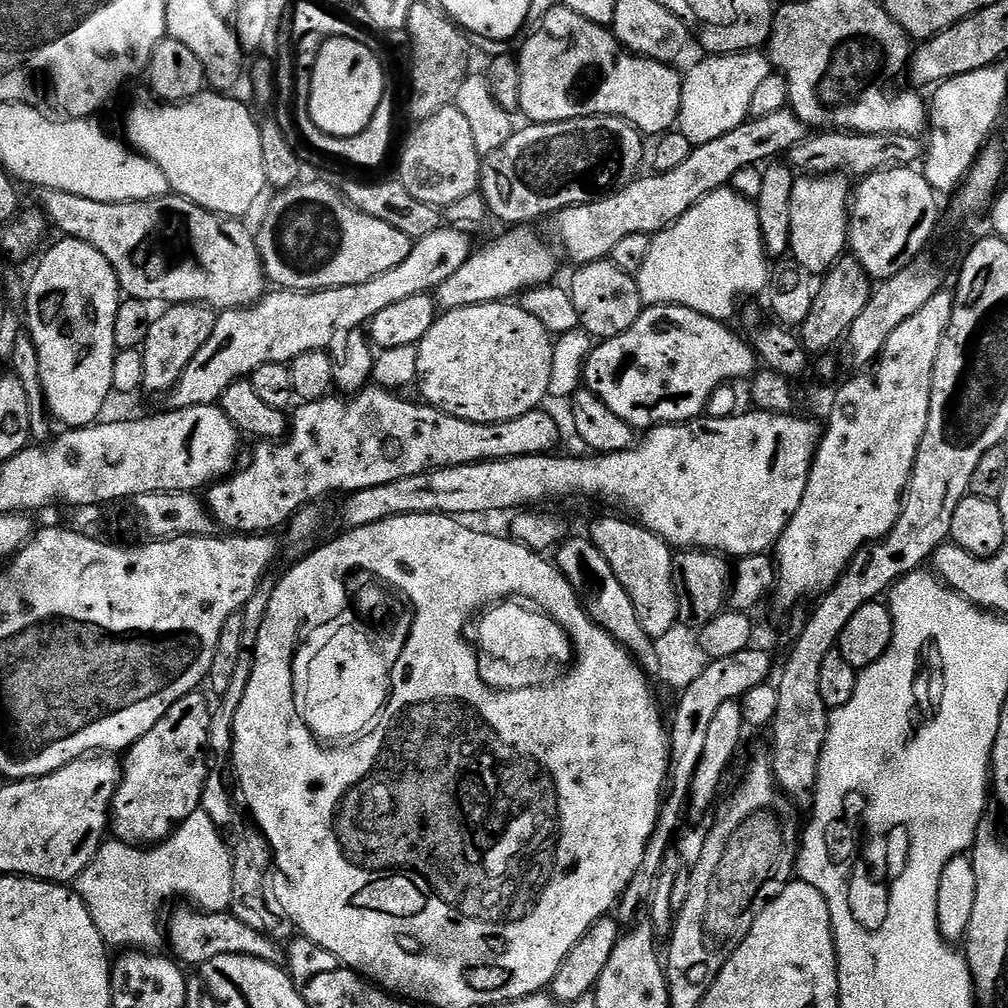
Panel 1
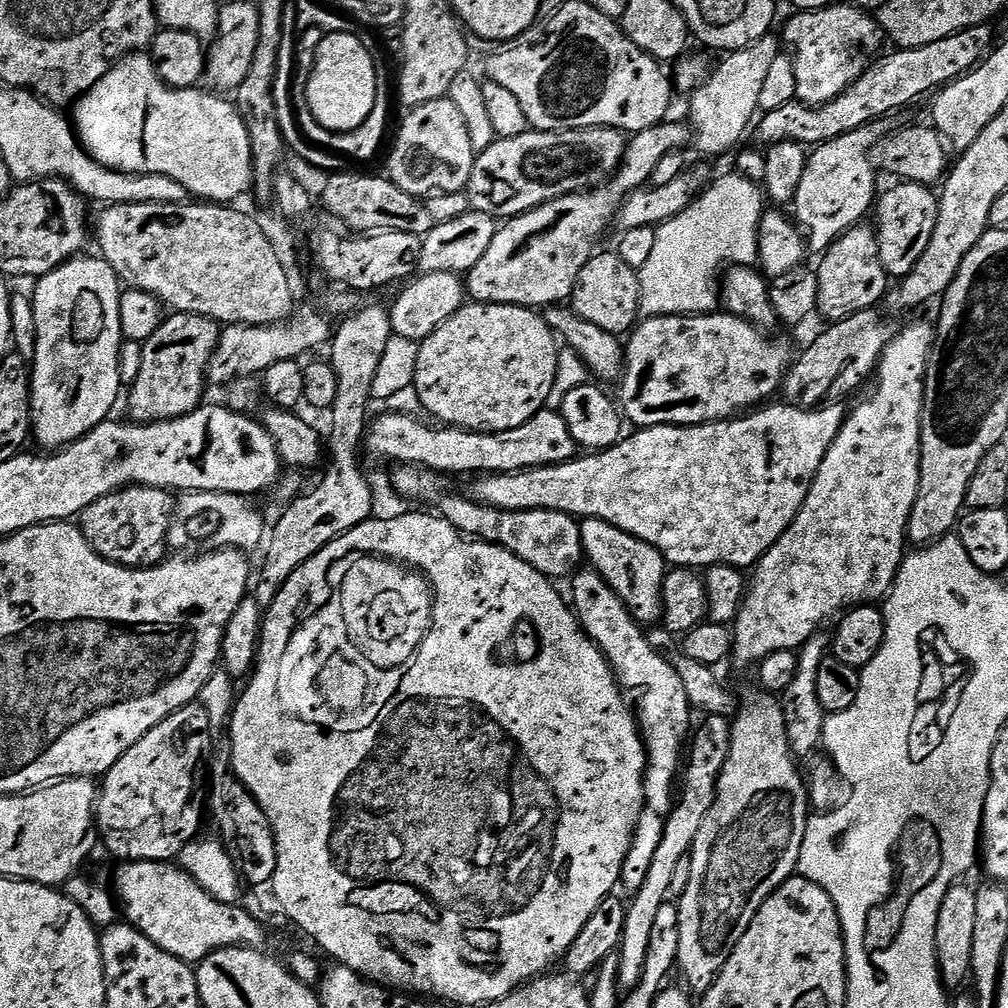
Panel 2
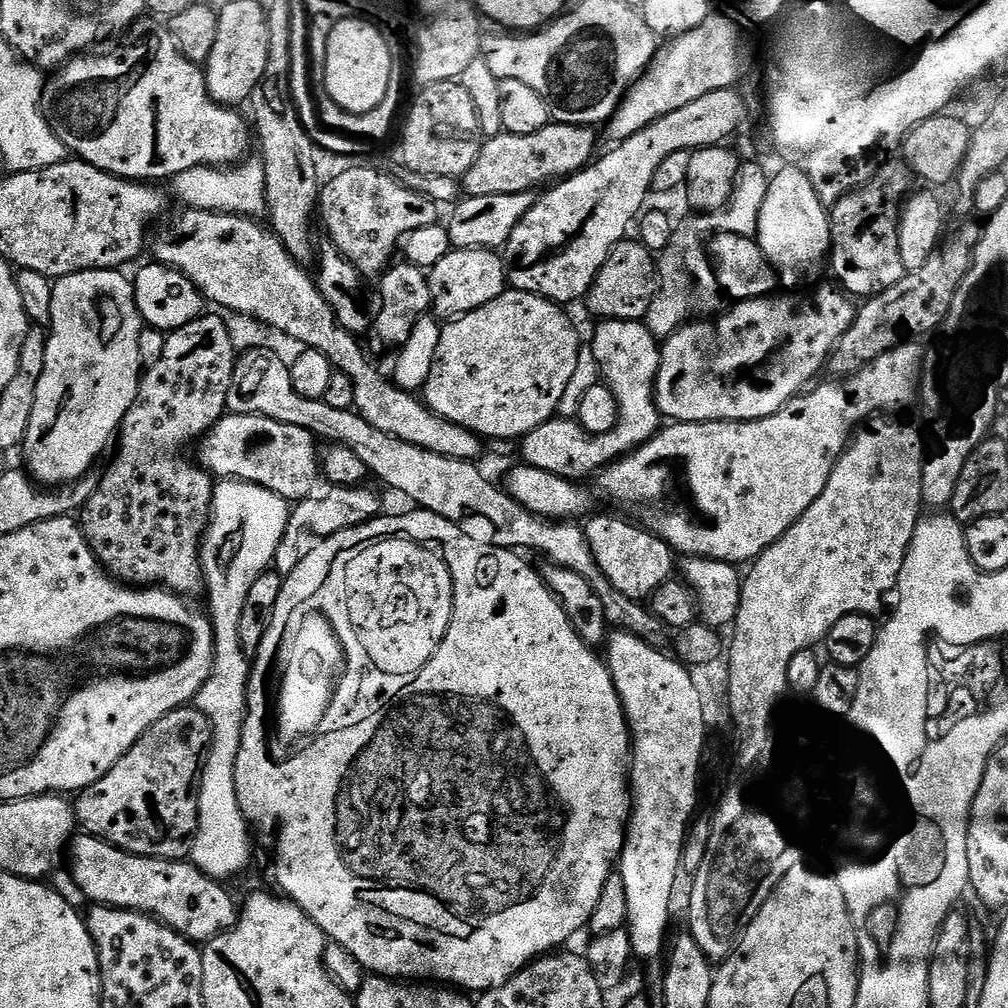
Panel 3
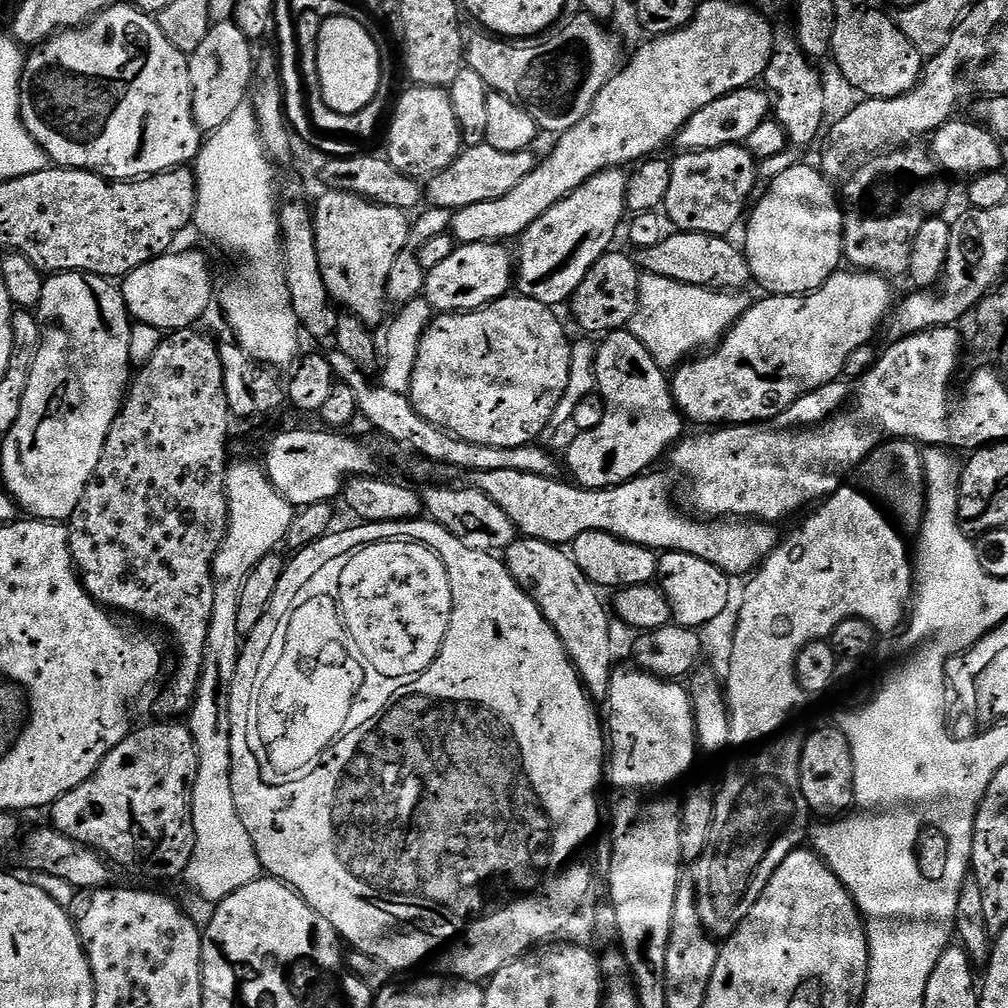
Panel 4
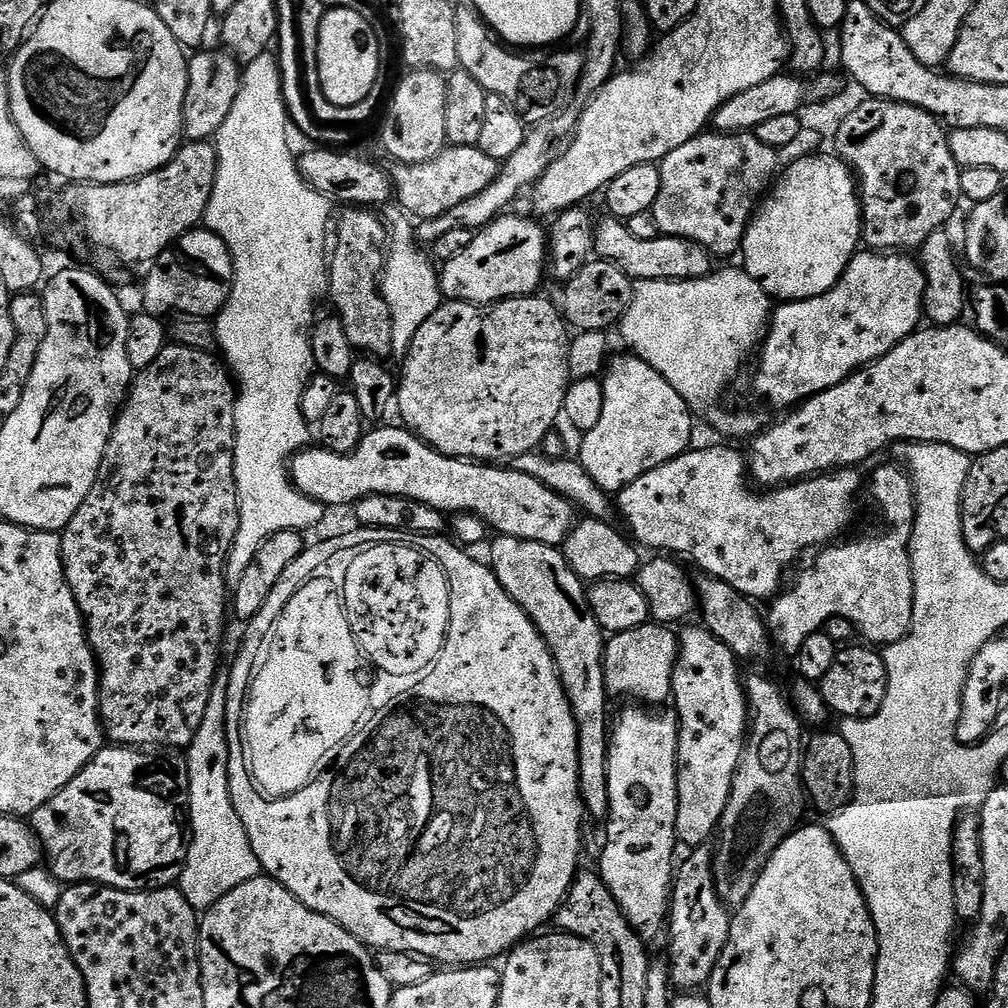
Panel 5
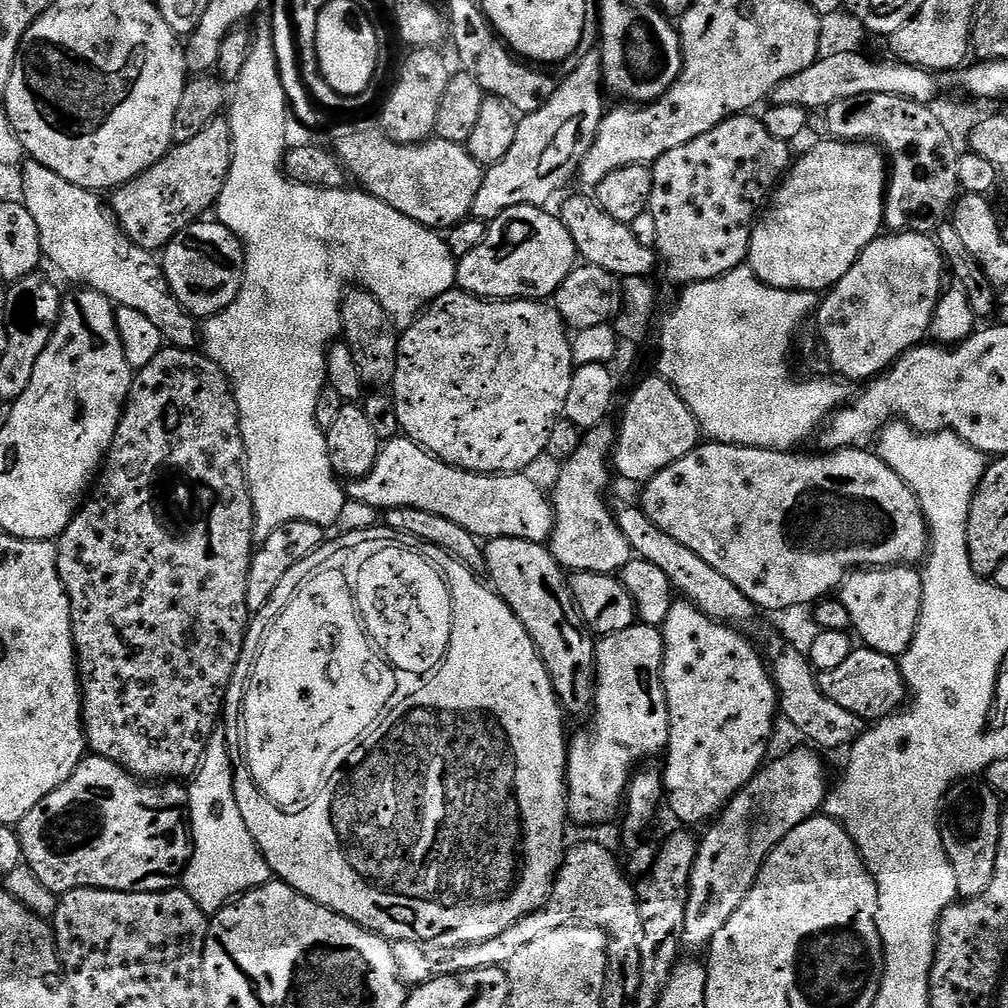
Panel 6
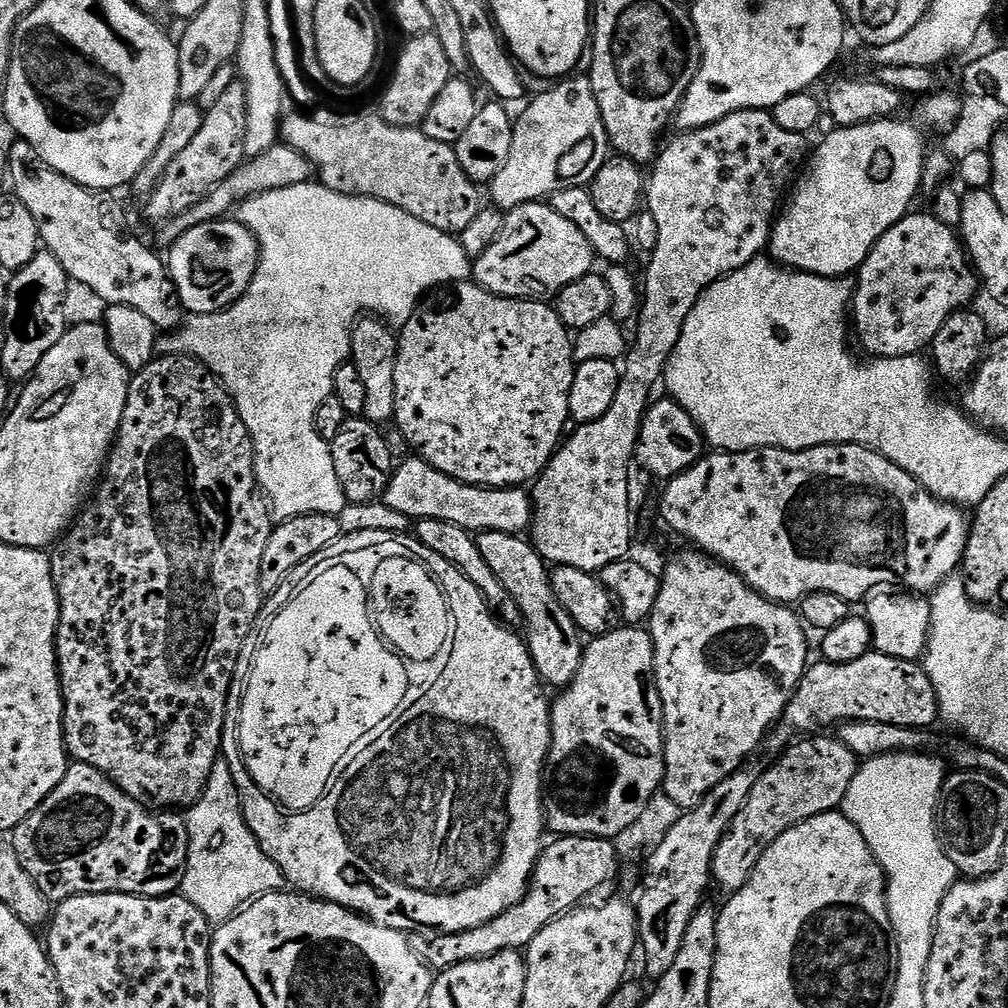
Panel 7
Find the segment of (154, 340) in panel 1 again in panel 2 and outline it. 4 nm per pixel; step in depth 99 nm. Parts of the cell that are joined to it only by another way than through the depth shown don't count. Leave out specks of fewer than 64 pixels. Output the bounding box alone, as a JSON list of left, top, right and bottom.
[128,314,222,424]

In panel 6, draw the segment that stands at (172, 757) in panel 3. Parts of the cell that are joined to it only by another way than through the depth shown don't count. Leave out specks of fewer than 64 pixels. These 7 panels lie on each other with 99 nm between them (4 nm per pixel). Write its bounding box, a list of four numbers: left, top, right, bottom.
[18,754,192,894]

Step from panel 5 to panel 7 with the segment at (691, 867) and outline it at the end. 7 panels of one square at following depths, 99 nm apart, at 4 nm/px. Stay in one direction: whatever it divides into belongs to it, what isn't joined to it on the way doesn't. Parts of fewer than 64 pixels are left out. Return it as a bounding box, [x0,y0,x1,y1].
[712,734,858,894]

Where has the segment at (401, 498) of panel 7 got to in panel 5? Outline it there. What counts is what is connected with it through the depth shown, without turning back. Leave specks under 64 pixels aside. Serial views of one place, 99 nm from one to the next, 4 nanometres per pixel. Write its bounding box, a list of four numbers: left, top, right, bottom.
[290,426,574,546]

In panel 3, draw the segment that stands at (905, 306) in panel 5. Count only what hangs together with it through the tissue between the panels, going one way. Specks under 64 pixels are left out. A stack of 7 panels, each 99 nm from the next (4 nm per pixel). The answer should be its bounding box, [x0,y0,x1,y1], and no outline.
[654,296,857,424]

